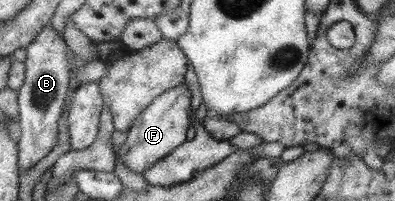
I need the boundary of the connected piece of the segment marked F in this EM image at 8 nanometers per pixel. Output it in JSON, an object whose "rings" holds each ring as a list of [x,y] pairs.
{"rings":[[[185,83],[173,89],[161,92],[151,103],[133,120],[126,132],[124,143],[115,147],[116,157],[121,158],[131,171],[140,173],[149,167],[155,160],[159,161],[177,146],[186,140],[186,131],[189,129],[191,92]]]}

